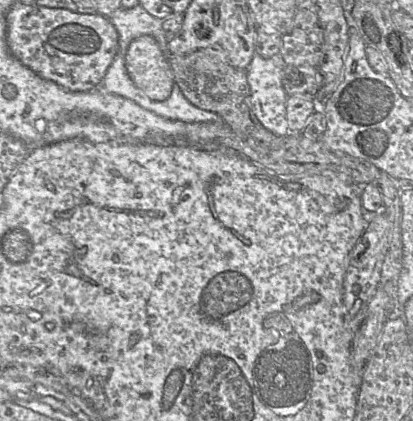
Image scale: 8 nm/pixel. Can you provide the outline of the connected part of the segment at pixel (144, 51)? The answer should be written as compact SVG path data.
M140 35L132 40L125 67L134 85L151 100L163 101L170 96L174 85L172 70L152 36Z

